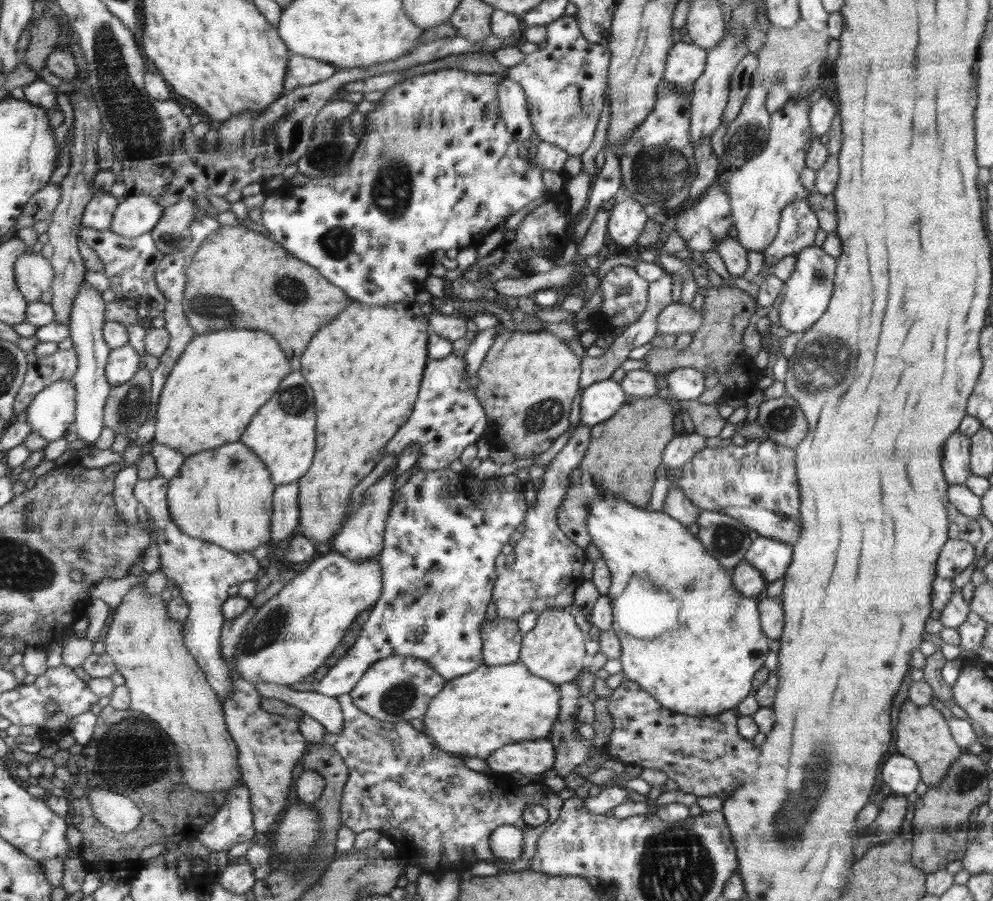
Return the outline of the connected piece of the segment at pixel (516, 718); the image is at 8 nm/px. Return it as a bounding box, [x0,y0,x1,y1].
[421,663,562,761]

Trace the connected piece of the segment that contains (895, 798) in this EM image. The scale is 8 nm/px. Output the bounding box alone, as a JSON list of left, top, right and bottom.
[860,794,908,858]

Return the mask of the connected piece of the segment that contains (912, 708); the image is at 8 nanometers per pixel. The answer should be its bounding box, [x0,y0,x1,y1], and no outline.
[896,699,964,788]

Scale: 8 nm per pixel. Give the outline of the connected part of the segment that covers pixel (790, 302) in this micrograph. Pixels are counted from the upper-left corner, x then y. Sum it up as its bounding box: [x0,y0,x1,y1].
[779,246,838,335]

